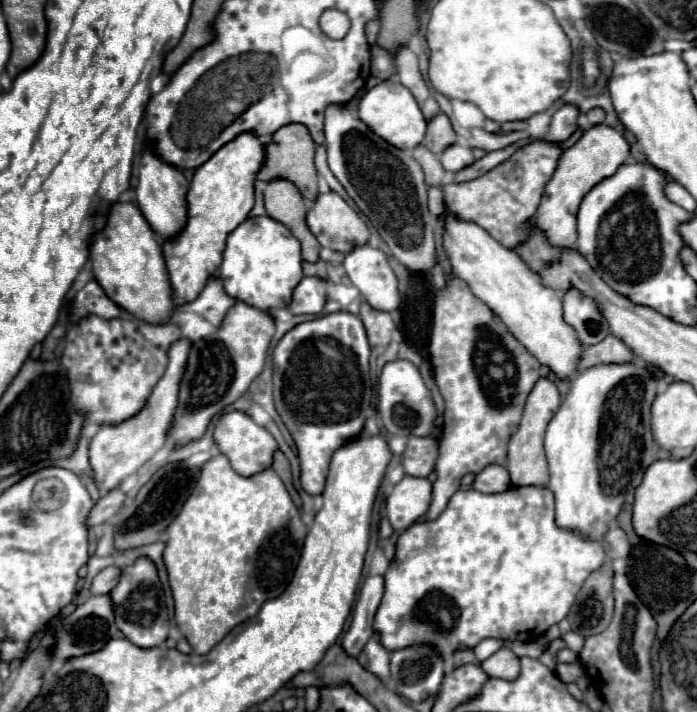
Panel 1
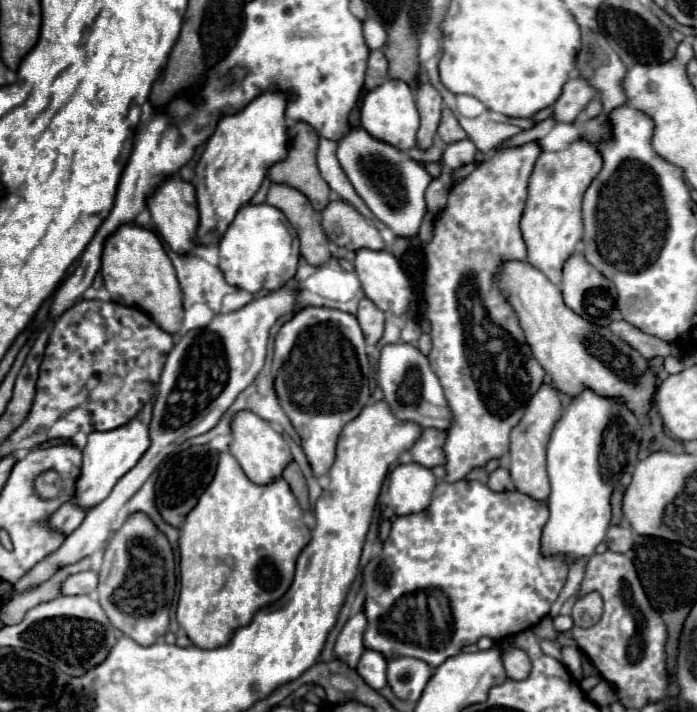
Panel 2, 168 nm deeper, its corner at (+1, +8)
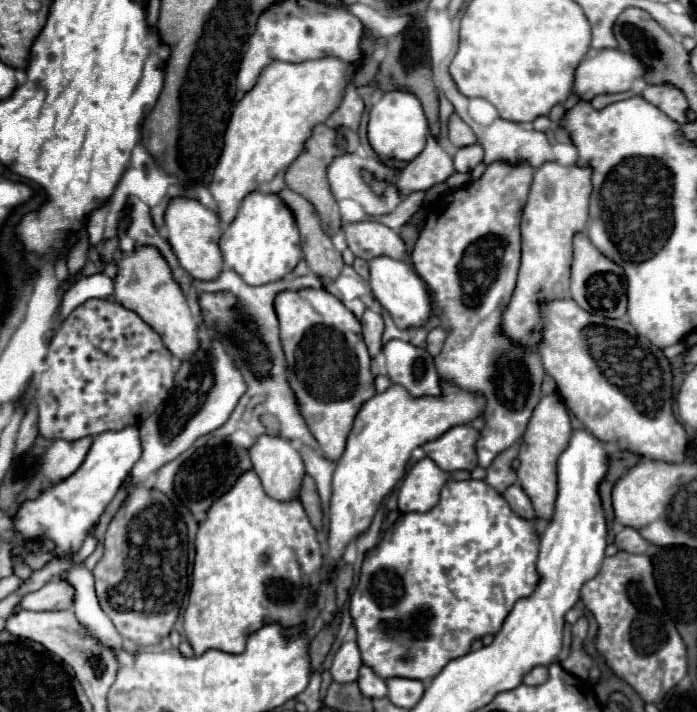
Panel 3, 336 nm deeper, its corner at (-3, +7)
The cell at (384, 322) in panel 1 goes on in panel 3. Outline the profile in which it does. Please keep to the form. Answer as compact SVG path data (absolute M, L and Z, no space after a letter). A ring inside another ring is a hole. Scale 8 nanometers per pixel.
M366 309L360 321L362 321L362 335L366 341L366 347L368 347L370 355L376 357L382 351L382 331L384 331L382 315Z

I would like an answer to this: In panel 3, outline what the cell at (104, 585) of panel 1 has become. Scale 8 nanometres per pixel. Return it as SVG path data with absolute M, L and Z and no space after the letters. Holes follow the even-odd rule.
M54 579L52 583L46 583L40 591L32 591L32 595L24 595L20 599L20 607L28 611L64 611L72 605L74 589L62 581Z

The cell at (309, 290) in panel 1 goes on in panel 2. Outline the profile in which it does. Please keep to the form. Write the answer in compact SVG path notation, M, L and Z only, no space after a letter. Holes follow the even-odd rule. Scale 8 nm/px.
M292 284L282 286L280 290L274 290L262 298L256 298L248 302L246 306L228 312L228 314L216 314L214 320L202 328L202 330L190 330L184 334L178 344L172 348L168 362L164 366L162 378L158 382L156 390L156 402L150 422L150 448L140 458L140 462L126 472L110 492L106 500L102 500L98 506L94 506L84 522L68 534L60 550L50 554L46 560L36 564L16 586L14 592L22 594L30 590L32 586L38 586L46 582L58 568L66 564L74 564L92 552L106 546L108 534L110 534L110 522L118 514L118 510L138 492L138 488L148 480L148 476L158 468L160 460L164 460L176 446L180 446L184 440L200 436L214 428L220 420L220 416L232 406L236 396L254 382L256 374L264 366L266 358L266 346L270 328L276 324L276 320L282 314L290 314L296 306L298 290Z

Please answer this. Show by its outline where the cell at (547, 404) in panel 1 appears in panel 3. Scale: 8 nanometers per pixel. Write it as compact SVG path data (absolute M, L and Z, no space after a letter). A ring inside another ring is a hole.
M552 393L540 399L540 403L536 405L528 429L522 437L522 445L520 445L520 467L518 467L518 483L524 487L524 493L530 497L534 509L536 509L536 517L542 521L552 519L552 511L554 511L554 501L556 501L556 459L560 457L560 451L564 451L564 447L568 447L568 439L572 435L572 427L570 427L570 415L562 403L562 399Z

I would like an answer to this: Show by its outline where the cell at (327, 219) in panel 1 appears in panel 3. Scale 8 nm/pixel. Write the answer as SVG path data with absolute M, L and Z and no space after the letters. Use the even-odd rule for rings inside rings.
M378 221L344 225L344 235L352 253L366 261L372 261L374 257L380 257L380 255L402 259L406 253L406 245L402 237Z

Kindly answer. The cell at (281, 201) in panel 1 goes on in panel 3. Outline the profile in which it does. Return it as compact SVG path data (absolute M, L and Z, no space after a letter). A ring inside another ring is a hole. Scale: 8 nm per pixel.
M282 189L280 199L290 207L302 235L302 251L308 267L326 279L336 279L344 267L342 255L334 249L330 237L320 227L320 217L314 207L296 191Z

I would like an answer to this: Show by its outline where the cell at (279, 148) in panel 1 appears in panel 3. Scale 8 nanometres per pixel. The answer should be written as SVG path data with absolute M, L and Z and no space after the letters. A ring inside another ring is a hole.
M320 123L320 125L314 127L312 137L306 141L306 147L300 153L300 157L286 169L286 185L292 191L306 197L314 205L316 213L322 219L322 229L330 237L336 235L342 229L342 221L340 221L340 213L338 213L338 203L336 203L336 199L334 199L334 195L332 195L332 191L328 187L326 169L328 169L328 163L332 163L332 159L336 155L342 155L344 151L346 151L346 141L342 139L342 135L334 127L330 127L328 123Z

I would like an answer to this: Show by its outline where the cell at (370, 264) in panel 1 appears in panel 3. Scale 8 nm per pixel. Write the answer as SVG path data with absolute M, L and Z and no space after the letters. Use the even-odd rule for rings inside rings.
M376 257L370 261L370 287L378 303L392 315L396 327L410 329L410 327L422 327L428 323L432 315L432 301L428 299L428 287L424 287L424 281L416 275L416 271L398 259L390 257Z

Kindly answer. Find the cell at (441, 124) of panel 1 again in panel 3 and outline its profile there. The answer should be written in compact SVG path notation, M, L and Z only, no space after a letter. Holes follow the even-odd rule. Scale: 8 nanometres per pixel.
M452 113L448 119L448 139L456 145L456 147L466 147L476 143L476 135L474 131L456 115Z

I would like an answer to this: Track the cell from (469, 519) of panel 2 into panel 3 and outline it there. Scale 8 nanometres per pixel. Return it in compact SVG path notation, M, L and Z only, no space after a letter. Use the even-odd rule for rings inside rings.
M448 481L442 489L440 495L440 503L436 507L432 507L426 513L402 513L394 525L384 533L382 541L366 551L364 557L364 565L362 565L362 573L360 573L360 581L356 585L356 591L352 593L350 599L350 617L354 621L356 627L356 641L362 653L362 663L366 667L372 667L372 671L376 671L376 675L380 675L382 679L390 679L390 677L404 677L404 679L420 679L420 681L430 681L432 677L436 677L442 667L456 657L462 657L470 651L470 645L474 639L480 639L484 635L494 635L500 631L506 615L512 611L514 603L520 597L528 597L536 583L538 583L538 571L536 571L536 559L538 559L538 529L536 529L536 519L528 521L518 517L506 503L506 499L492 489L486 481Z

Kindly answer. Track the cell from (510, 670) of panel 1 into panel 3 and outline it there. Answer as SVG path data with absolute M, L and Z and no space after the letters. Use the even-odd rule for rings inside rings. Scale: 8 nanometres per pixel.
M534 667L526 677L524 677L524 685L540 685L548 679L548 669L546 667Z

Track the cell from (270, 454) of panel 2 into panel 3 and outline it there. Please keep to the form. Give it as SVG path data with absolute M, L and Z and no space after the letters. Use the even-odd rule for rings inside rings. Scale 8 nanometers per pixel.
M262 435L252 447L250 447L250 459L254 465L254 471L258 473L264 491L276 499L276 501L292 501L298 499L296 491L300 491L300 479L304 479L306 475L306 467L302 463L300 453L292 447L290 441L282 439L282 437L268 437Z

